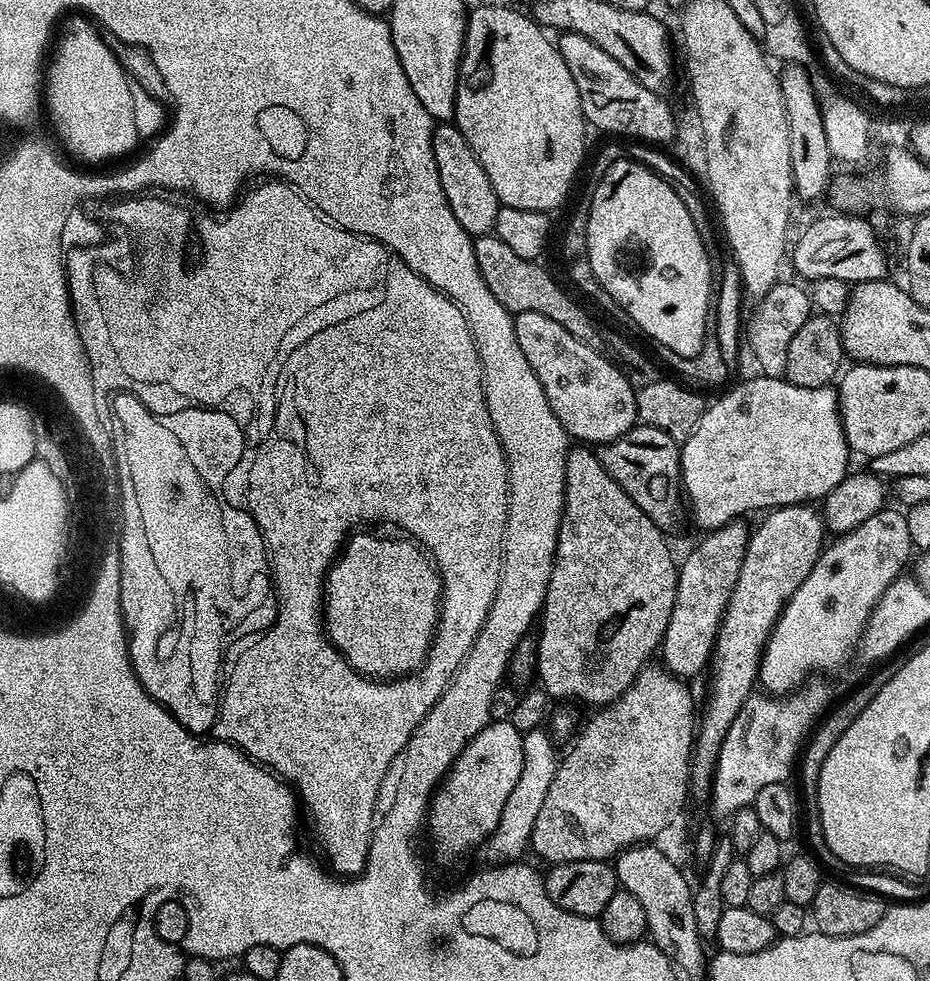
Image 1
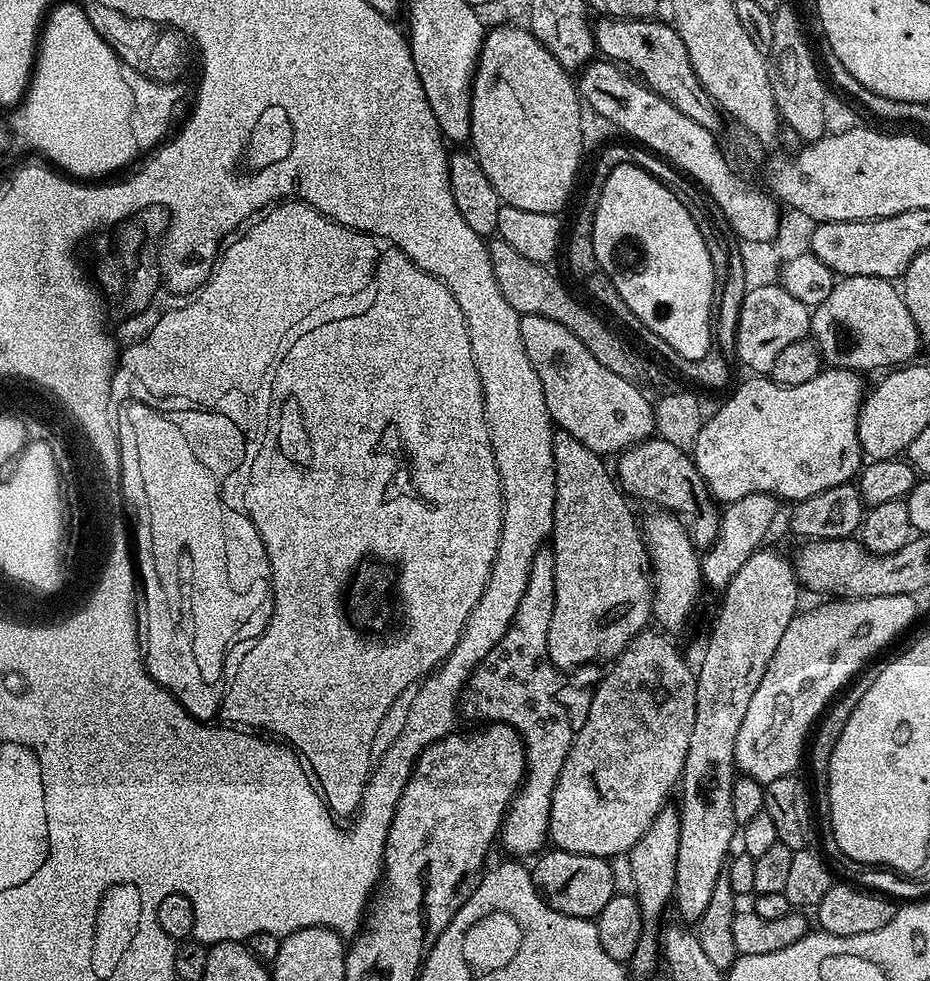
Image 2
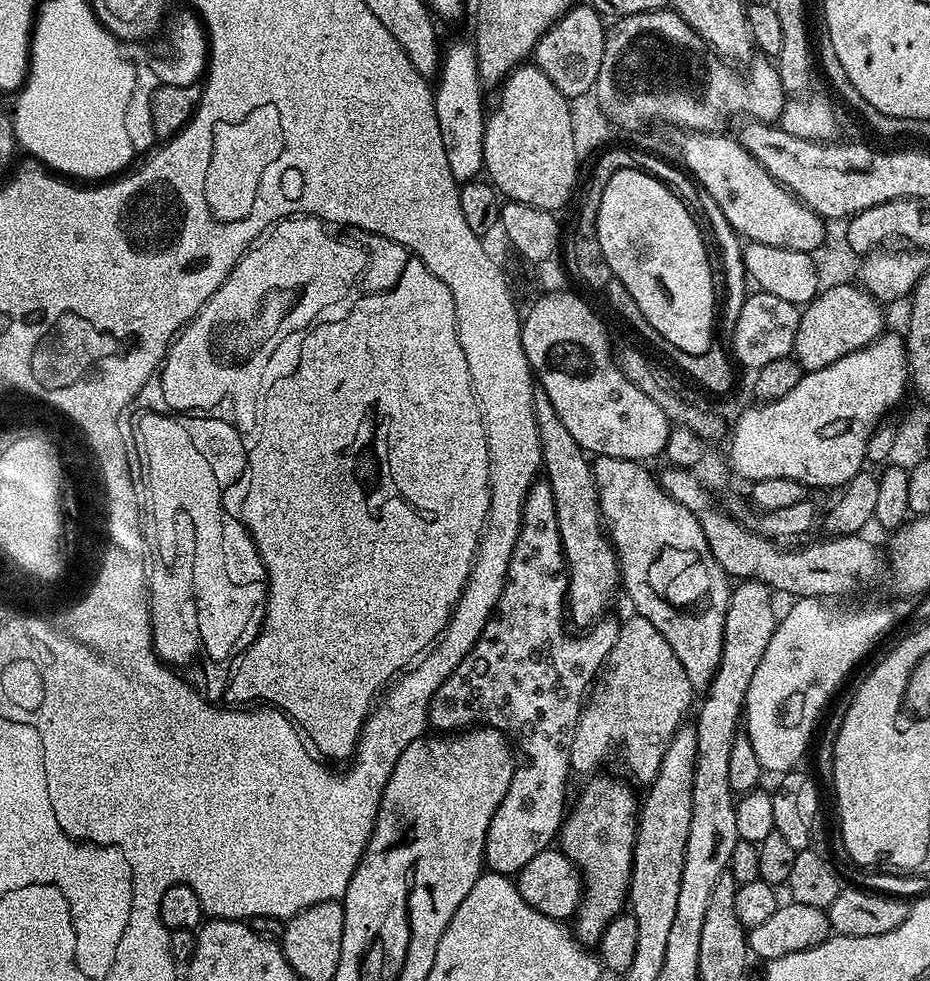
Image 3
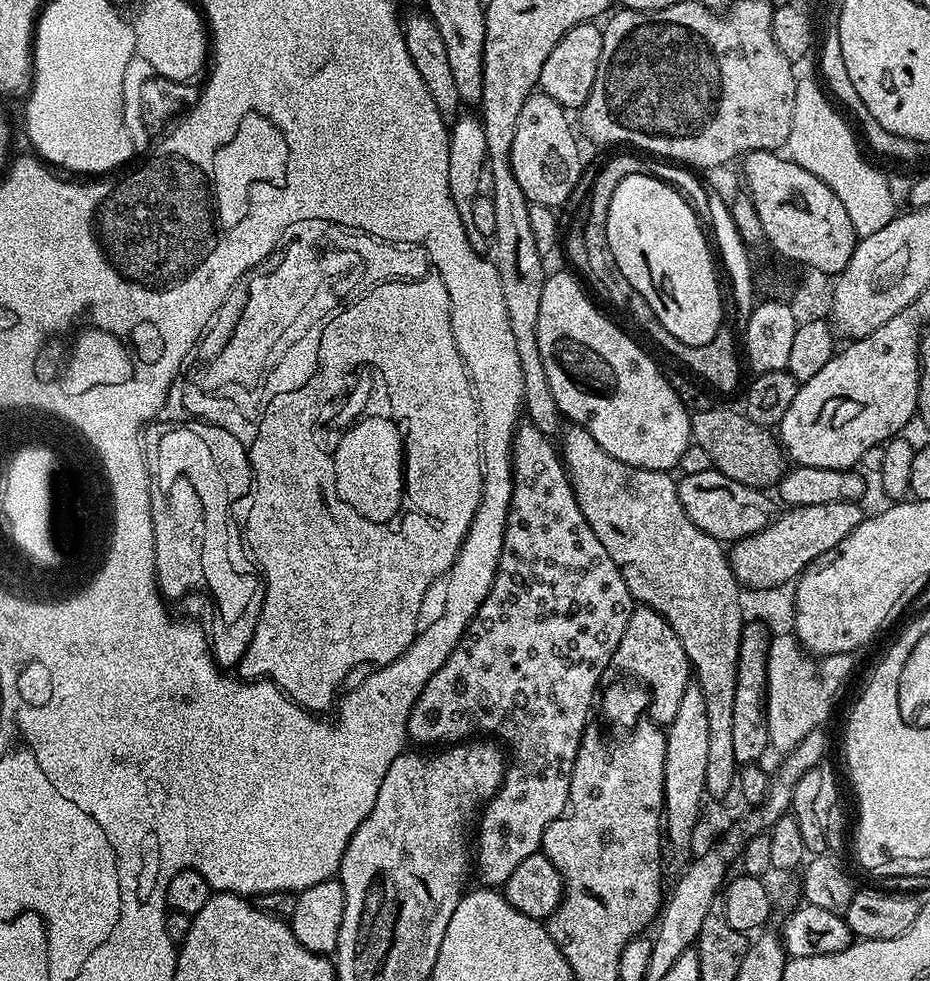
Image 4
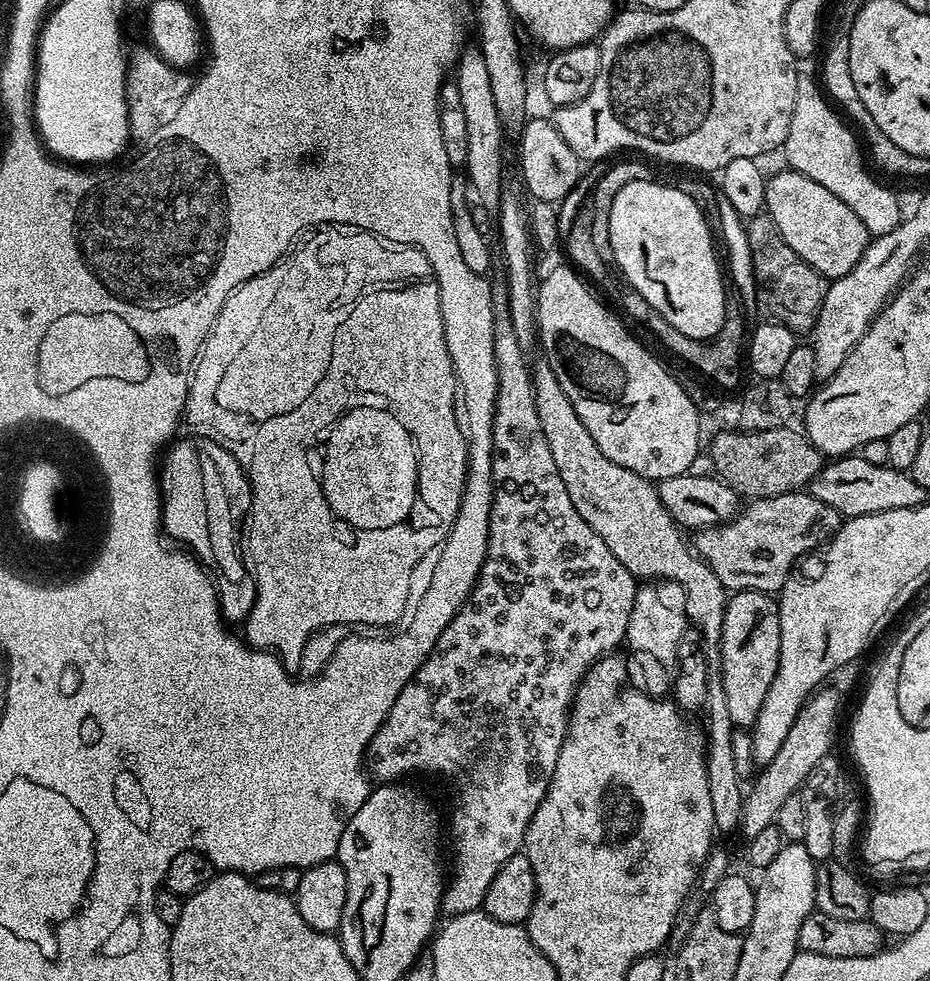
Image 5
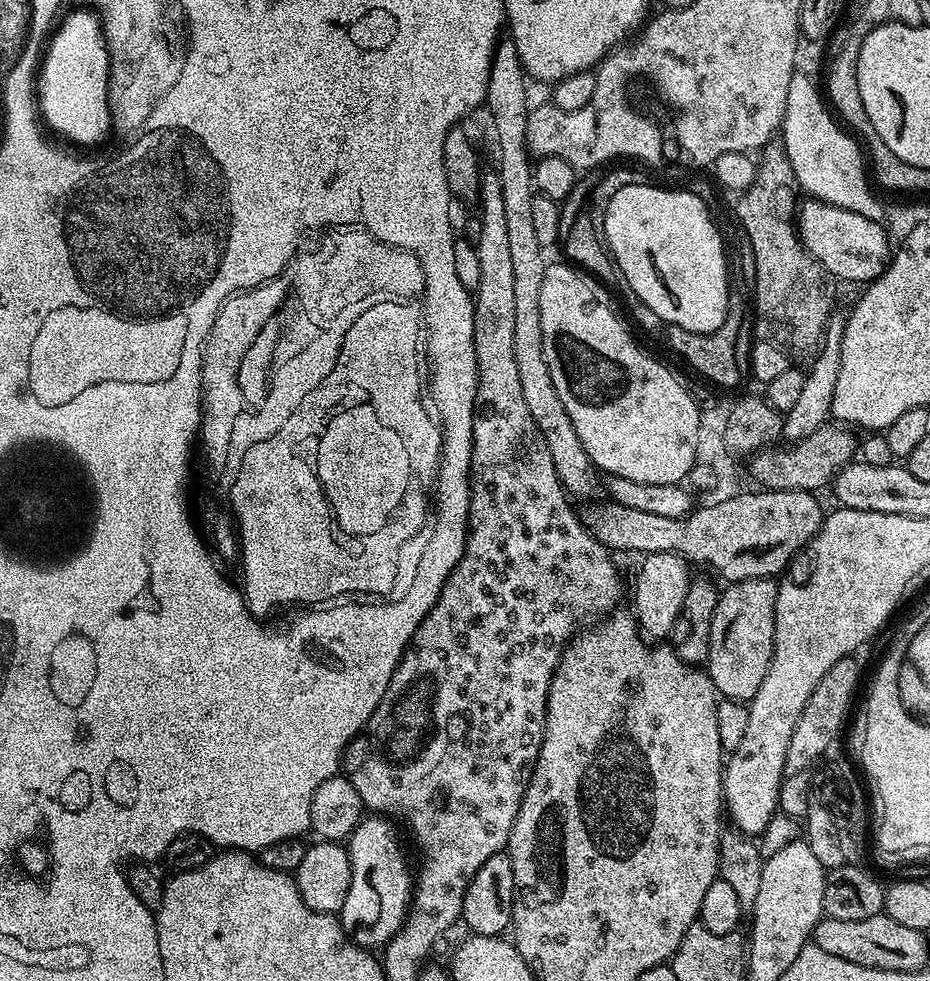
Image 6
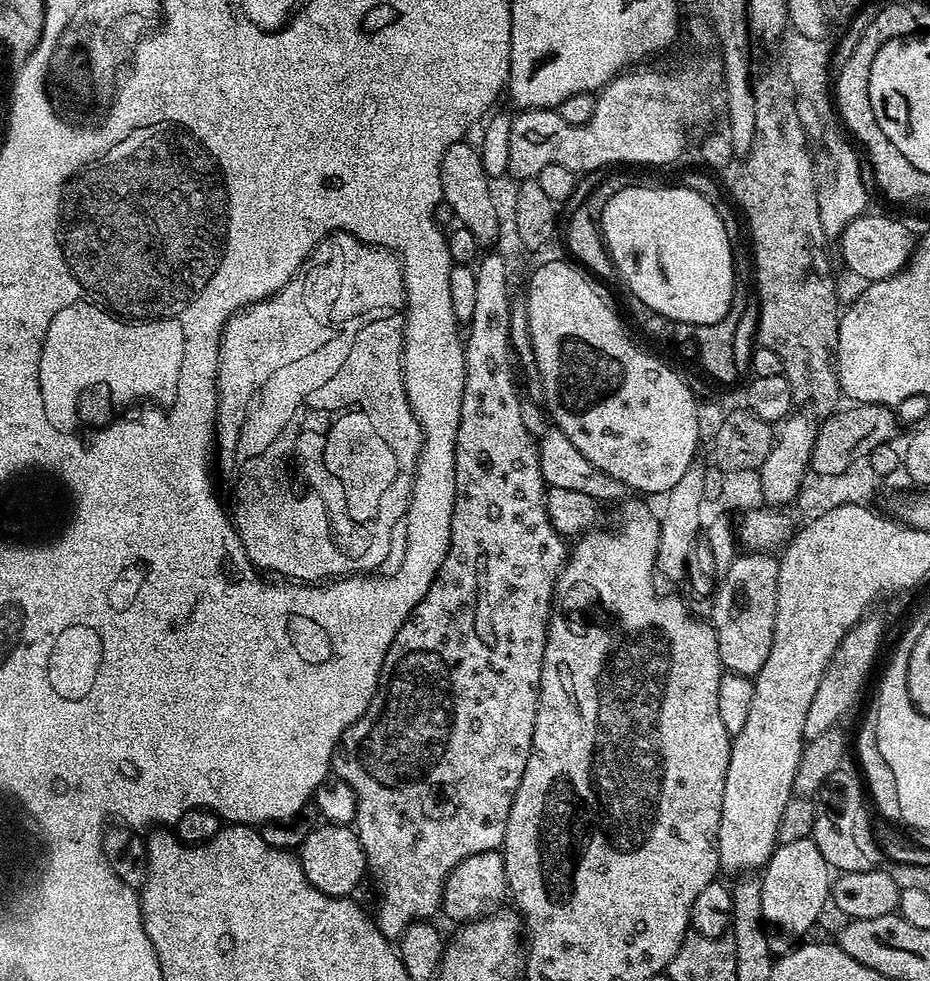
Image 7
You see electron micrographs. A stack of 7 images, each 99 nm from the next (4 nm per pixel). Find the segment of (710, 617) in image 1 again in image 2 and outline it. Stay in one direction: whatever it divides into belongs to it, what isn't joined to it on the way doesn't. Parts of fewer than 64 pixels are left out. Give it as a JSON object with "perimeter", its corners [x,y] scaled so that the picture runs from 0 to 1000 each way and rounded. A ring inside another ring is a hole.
{"perimeter":[[[802,504],[802,508],[794,508],[785,512],[774,523],[774,539],[768,548],[768,552],[756,564],[753,573],[753,584],[757,586],[758,596],[763,600],[771,599],[777,601],[802,577],[802,569],[806,569],[809,564],[814,562],[815,557],[822,550],[822,545],[830,538],[830,533],[834,530],[834,525],[841,517],[840,511],[828,504]]]}

